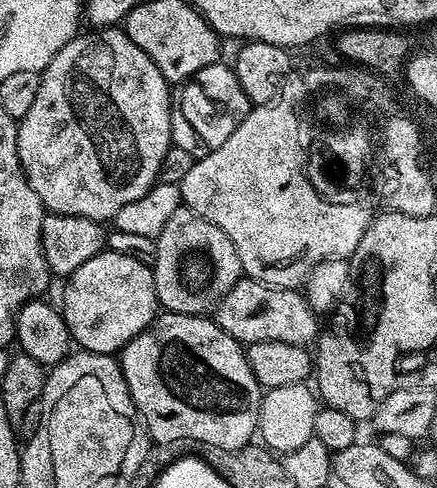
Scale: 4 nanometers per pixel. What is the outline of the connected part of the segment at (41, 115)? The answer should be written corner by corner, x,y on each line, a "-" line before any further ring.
113,26
86,32
78,34
70,42
66,42
66,46
62,46
62,50
58,50
58,54
54,54
52,61
40,73
38,94
30,106
30,111
18,121
16,126
18,158
34,194
38,194
42,206
49,213
70,214
78,218
112,222
115,221
118,210
122,210
122,206
126,206
126,202
135,202
138,198
142,198
142,194
146,194
146,190
150,190
153,184
157,183
162,158
166,158
169,148
173,147
172,102
174,96
171,91
168,93
170,81
162,74
162,70
158,70
158,66
154,66
154,62
150,62
150,58
146,54
142,54
142,50
138,50
138,46
134,46
134,42
130,42
123,27

